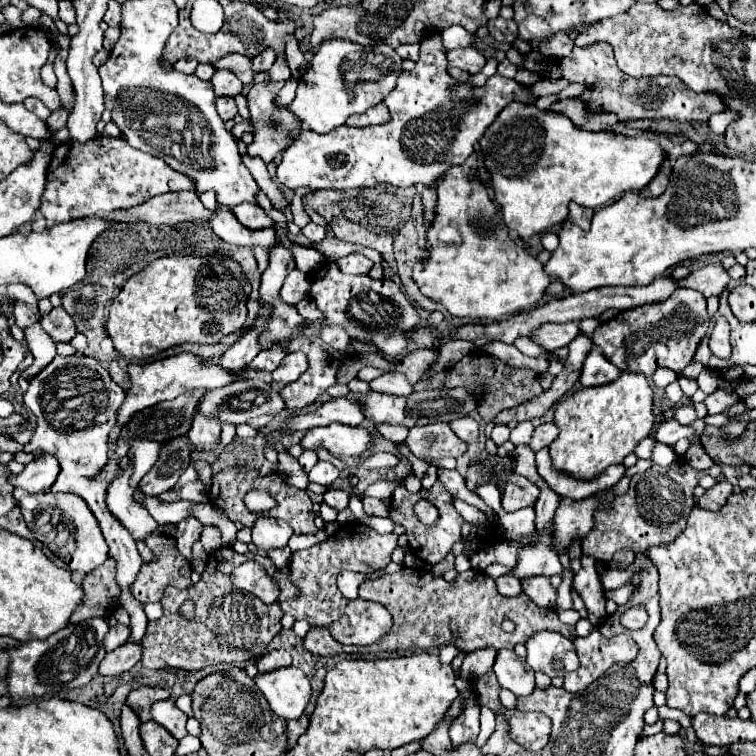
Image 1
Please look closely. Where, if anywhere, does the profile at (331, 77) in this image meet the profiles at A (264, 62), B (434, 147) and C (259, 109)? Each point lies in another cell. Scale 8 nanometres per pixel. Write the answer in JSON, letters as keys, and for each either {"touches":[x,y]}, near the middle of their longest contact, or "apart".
{"A":"apart","B":{"touches":[323,133]},"C":{"touches":[296,116]}}

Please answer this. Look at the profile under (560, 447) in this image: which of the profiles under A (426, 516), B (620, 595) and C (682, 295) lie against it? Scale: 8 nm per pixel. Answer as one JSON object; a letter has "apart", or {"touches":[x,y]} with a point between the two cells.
{"A":"apart","B":"apart","C":{"touches":[637,373]}}

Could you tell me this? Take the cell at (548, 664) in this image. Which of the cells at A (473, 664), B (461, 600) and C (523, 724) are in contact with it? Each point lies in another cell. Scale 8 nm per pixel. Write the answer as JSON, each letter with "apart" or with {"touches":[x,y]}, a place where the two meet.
{"A":"apart","B":{"touches":[550,631]},"C":"apart"}

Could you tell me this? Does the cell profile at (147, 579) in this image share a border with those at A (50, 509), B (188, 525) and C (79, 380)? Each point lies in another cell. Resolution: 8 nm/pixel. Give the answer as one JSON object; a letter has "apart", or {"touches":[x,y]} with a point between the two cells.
{"A":"apart","B":{"touches":[178,550]},"C":{"touches":[131,584]}}

